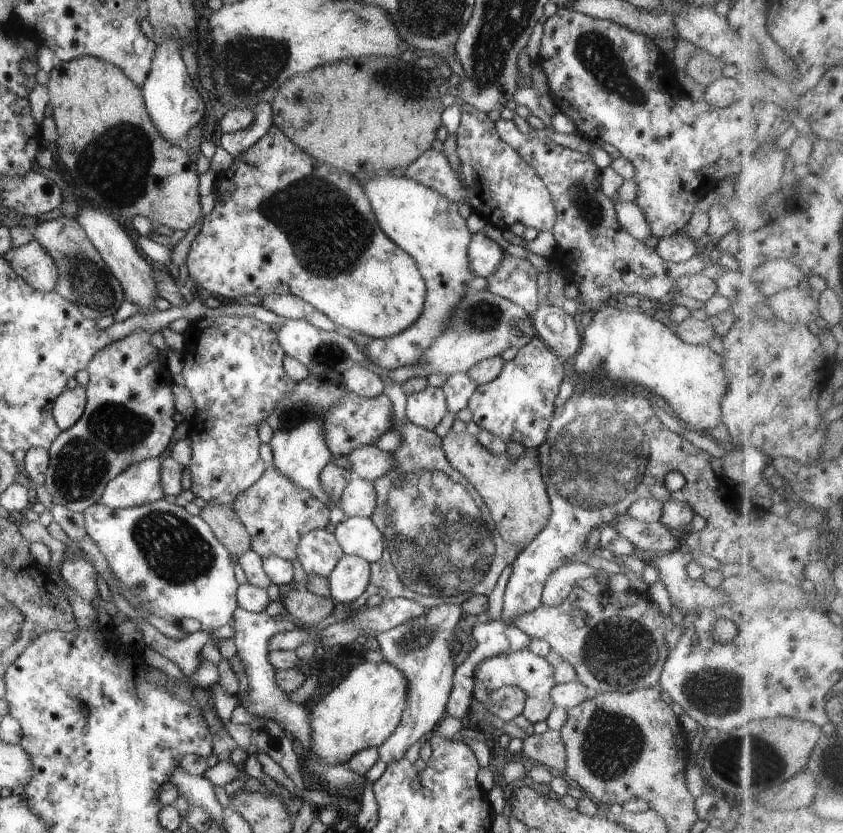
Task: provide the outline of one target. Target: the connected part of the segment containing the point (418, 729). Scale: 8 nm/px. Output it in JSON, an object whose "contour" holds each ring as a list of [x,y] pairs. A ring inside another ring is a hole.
{"contour":[[[443,602],[434,605],[422,616],[410,618],[406,622],[381,632],[375,636],[383,660],[403,672],[408,683],[406,706],[395,731],[379,746],[381,758],[387,766],[389,762],[404,759],[404,752],[422,736],[432,733],[432,728],[444,717],[445,706],[453,689],[455,671],[453,642],[456,626],[465,617],[460,605]]]}

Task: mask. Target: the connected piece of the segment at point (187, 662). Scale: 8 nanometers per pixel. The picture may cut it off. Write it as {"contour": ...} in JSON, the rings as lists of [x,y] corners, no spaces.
{"contour":[[[142,617],[131,621],[141,630],[145,646],[176,663],[186,677],[189,677],[198,667],[199,654],[204,645],[211,642],[216,646],[220,641],[212,638],[205,630],[199,630],[183,639],[175,640],[162,634]]]}

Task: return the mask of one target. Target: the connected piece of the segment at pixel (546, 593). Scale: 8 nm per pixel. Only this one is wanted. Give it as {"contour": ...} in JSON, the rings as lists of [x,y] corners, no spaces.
{"contour":[[[568,563],[555,570],[545,582],[541,591],[541,604],[558,606],[570,594],[574,583],[582,578],[596,576],[599,570],[583,563]]]}

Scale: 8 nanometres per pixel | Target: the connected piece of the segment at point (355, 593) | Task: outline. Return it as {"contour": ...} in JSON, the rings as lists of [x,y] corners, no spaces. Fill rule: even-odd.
{"contour":[[[344,555],[327,576],[331,598],[337,603],[354,602],[369,586],[370,563],[356,555]]]}

